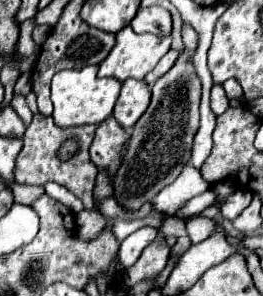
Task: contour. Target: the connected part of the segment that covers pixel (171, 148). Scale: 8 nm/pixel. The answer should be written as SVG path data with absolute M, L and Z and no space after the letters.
M183 26L185 54L179 56L175 66L153 84L153 96L147 112L137 120L133 134L129 138L127 152L117 170L113 188L115 198L127 210L137 210L145 202L151 202L161 188L171 184L191 160L193 136L199 128L199 100L201 100L201 80L195 76L191 56L197 48L197 34L191 26Z

